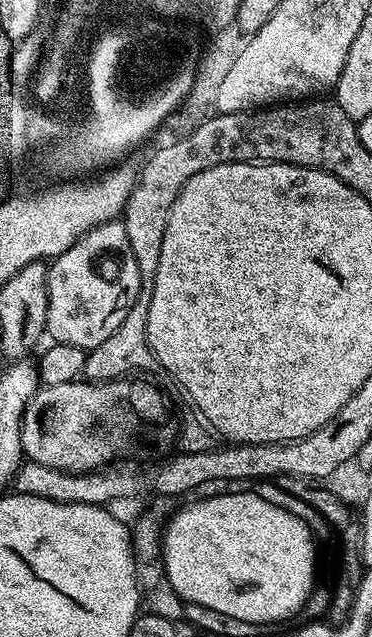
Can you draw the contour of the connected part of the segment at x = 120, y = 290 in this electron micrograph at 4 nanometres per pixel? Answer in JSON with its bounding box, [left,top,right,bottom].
[46,220,140,351]

